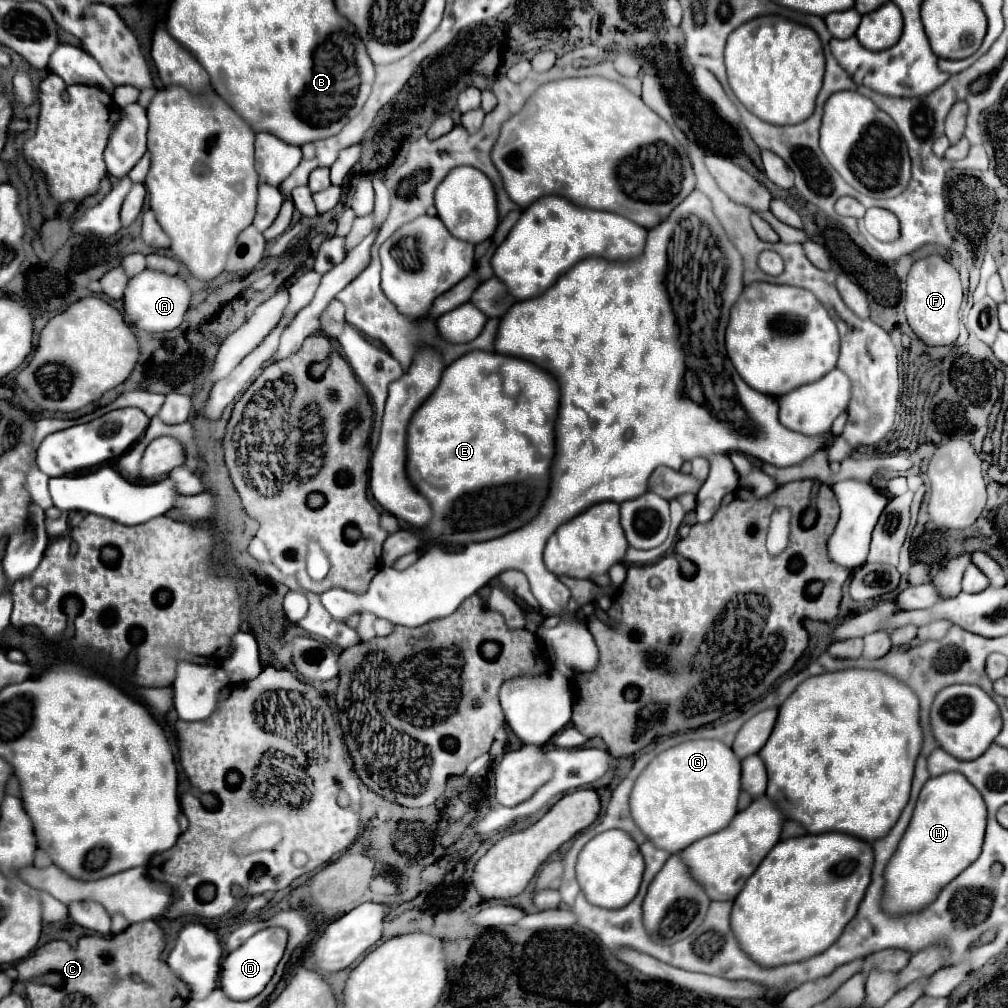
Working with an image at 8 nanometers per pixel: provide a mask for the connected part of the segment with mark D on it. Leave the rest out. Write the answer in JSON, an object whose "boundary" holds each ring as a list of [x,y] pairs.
{"boundary":[[[269,927],[269,929],[255,933],[239,949],[231,951],[223,959],[223,969],[221,969],[221,977],[219,977],[219,987],[225,991],[225,995],[235,999],[235,1001],[253,999],[255,995],[259,995],[265,989],[265,985],[271,981],[271,977],[275,975],[275,967],[281,961],[285,947],[287,947],[287,939],[289,939],[287,929]]]}

